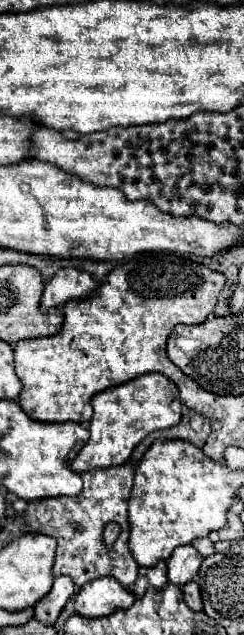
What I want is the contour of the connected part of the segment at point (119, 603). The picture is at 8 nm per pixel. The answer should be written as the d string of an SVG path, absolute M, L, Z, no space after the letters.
M97 578L77 592L75 612L87 618L109 616L113 610L131 608L135 600L135 594L119 586L115 578Z

